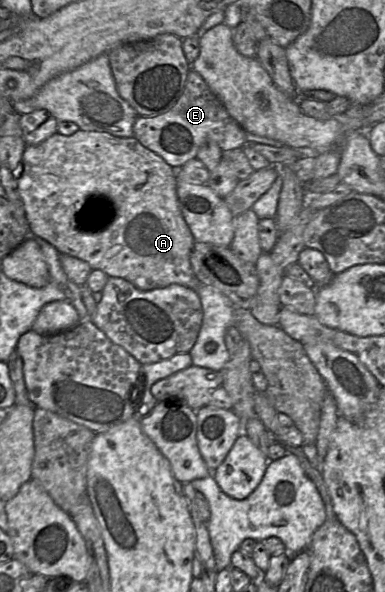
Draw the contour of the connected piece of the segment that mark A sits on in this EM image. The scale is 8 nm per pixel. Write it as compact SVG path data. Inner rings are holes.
M78 130L70 136L61 135L58 132L37 145L27 145L22 156L21 174L18 179L18 192L24 205L25 215L29 227L29 236L38 237L51 244L60 254L67 254L87 262L92 270L101 270L108 277L122 278L136 288L142 291L149 291L158 288L165 288L170 285L181 285L196 291L201 285L196 278L190 263L190 256L193 250L195 240L183 218L181 207L177 196L177 170L169 166L160 156L151 150L144 147L134 137L117 137L110 133L97 131L83 131ZM102 205L105 210L98 209L96 215L91 216L91 212L95 206ZM85 217L88 223L96 225L107 218L113 219L106 225L98 226L99 229L104 228L103 231L96 231L97 226L79 226L79 222Z

